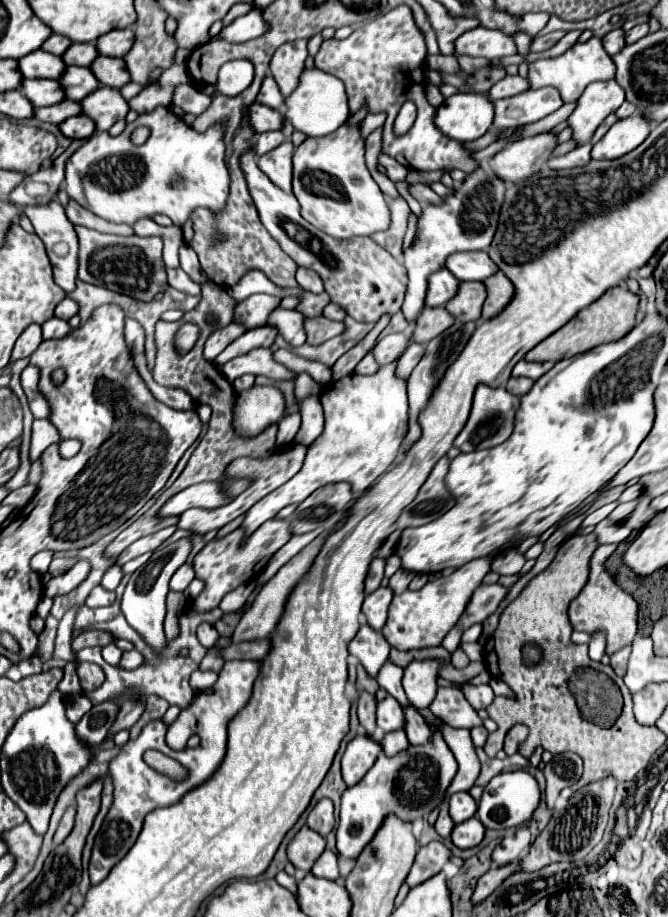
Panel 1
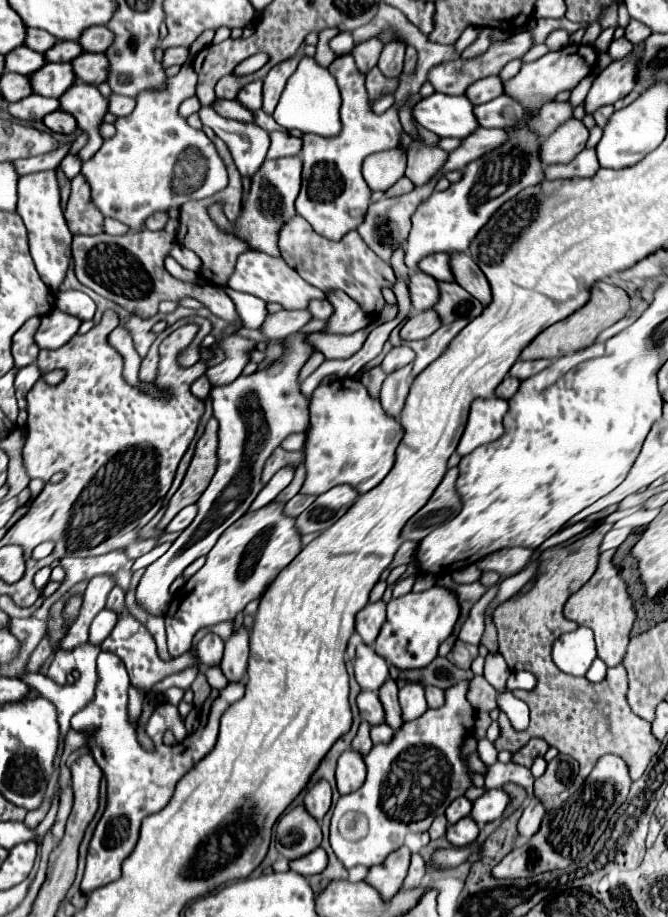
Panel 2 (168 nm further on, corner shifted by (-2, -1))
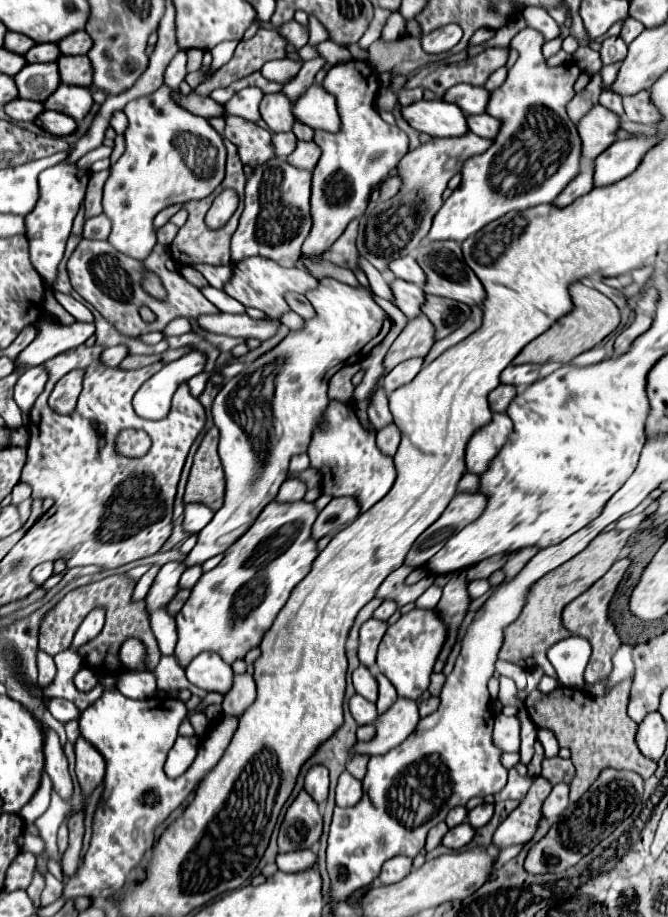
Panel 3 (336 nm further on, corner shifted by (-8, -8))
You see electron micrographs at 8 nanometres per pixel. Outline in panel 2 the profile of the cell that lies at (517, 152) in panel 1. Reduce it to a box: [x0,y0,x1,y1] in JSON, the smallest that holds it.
[541,118,589,164]

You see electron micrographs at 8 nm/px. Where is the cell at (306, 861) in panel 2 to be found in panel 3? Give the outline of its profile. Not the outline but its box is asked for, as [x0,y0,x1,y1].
[277,849,317,873]

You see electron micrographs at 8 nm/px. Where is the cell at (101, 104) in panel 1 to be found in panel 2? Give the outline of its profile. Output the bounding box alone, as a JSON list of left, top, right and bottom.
[59,82,107,160]

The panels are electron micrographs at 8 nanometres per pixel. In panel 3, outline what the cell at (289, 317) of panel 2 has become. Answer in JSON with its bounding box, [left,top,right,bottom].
[197,313,281,341]

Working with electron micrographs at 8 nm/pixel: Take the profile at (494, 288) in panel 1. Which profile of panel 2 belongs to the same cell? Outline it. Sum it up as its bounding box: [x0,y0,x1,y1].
[449,252,491,306]

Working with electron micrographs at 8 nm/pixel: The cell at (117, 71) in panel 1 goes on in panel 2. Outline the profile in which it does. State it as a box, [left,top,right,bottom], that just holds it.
[71,54,107,84]

